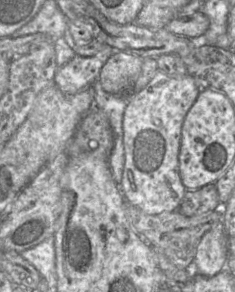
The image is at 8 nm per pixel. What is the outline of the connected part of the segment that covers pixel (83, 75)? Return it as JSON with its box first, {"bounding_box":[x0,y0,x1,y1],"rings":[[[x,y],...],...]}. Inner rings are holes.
{"bounding_box":[53,45,115,95],"rings":[[[108,45],[94,56],[75,55],[69,62],[58,67],[53,83],[65,94],[73,95],[90,88],[99,79],[100,71],[115,49]]]}

